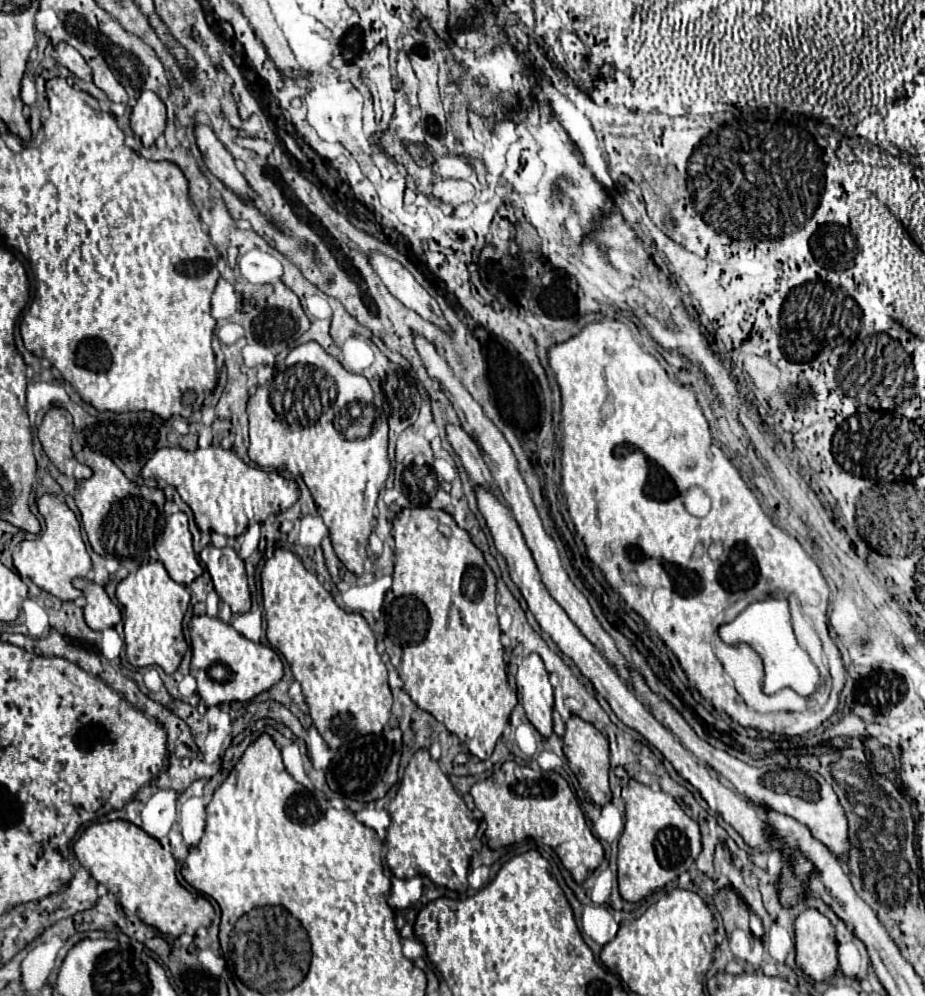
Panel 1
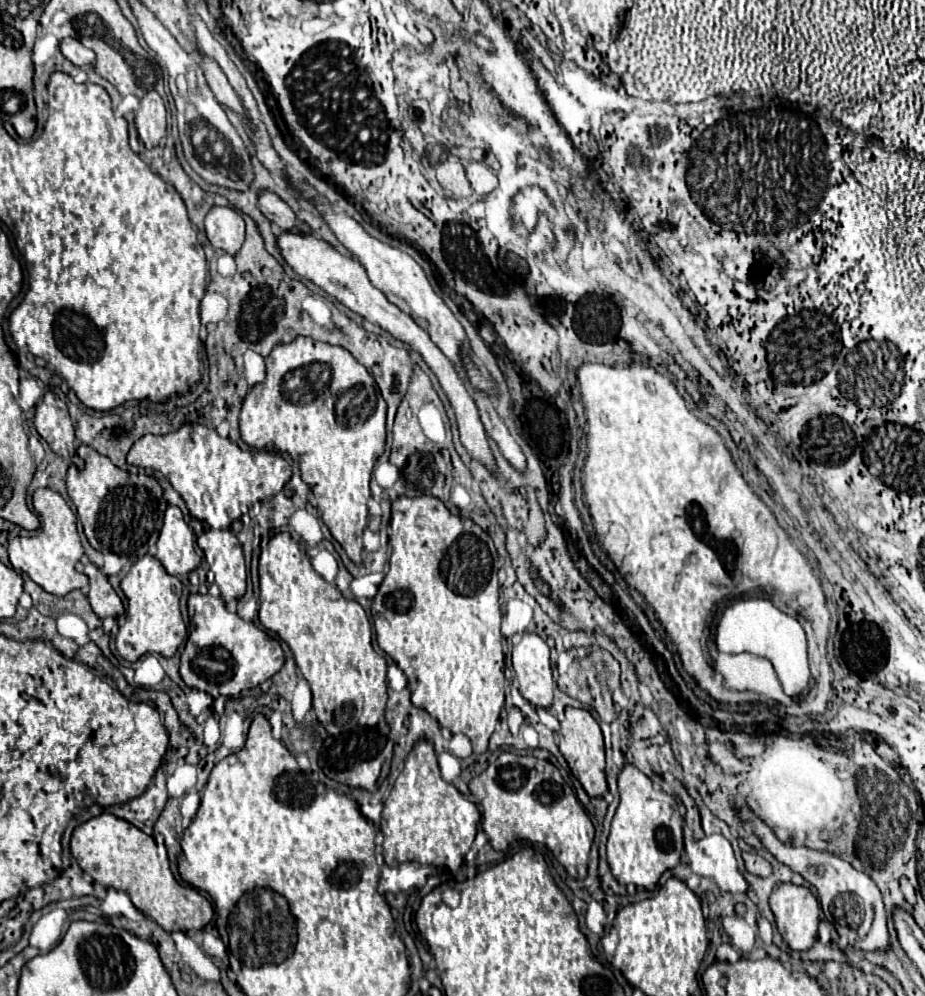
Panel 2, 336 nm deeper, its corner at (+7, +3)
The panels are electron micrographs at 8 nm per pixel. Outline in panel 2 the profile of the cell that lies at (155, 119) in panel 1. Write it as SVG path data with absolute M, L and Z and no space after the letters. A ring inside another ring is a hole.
M155 90L147 92L147 96L141 100L141 106L135 114L135 124L145 148L159 146L167 132L167 110L163 98Z

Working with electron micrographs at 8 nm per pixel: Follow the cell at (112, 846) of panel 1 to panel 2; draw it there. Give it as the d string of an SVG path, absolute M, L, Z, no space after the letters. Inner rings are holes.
M101 814L73 830L71 854L83 872L87 872L95 882L105 888L125 890L135 908L153 918L167 932L201 930L213 918L209 900L203 898L195 888L181 886L175 880L164 838L157 832L149 836L127 820L121 820L113 814Z

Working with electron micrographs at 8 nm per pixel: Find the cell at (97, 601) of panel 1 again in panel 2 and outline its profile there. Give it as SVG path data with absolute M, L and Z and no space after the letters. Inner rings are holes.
M87 562L87 564L83 566L83 572L89 576L89 588L91 588L91 590L89 590L87 598L89 598L89 602L91 602L93 612L95 612L101 620L107 618L107 616L113 616L113 618L121 616L121 614L125 612L123 602L121 602L121 598L117 596L117 592L113 590L113 586L109 584L107 576L105 576L95 564L91 564L91 562Z

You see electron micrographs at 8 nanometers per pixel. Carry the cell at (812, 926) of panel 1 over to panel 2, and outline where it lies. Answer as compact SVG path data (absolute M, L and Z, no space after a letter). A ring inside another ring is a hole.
M779 884L769 898L769 908L783 942L791 950L809 950L813 946L817 940L819 902L809 888Z

